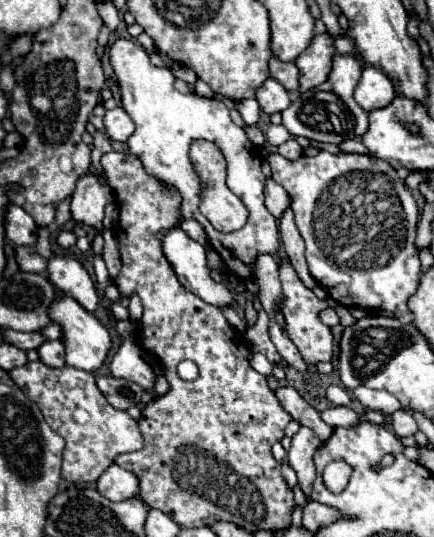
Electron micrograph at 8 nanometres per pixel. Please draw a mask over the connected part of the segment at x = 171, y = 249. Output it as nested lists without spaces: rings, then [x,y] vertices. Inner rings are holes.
[[[181,228],[171,230],[165,238],[163,238],[163,252],[167,256],[167,260],[171,260],[171,266],[175,268],[175,274],[179,278],[179,282],[193,292],[195,296],[199,296],[203,302],[217,306],[217,308],[235,308],[235,296],[231,294],[231,290],[223,284],[223,282],[215,282],[209,274],[209,266],[207,266],[207,254],[205,248],[195,242],[193,238],[189,238]]]

